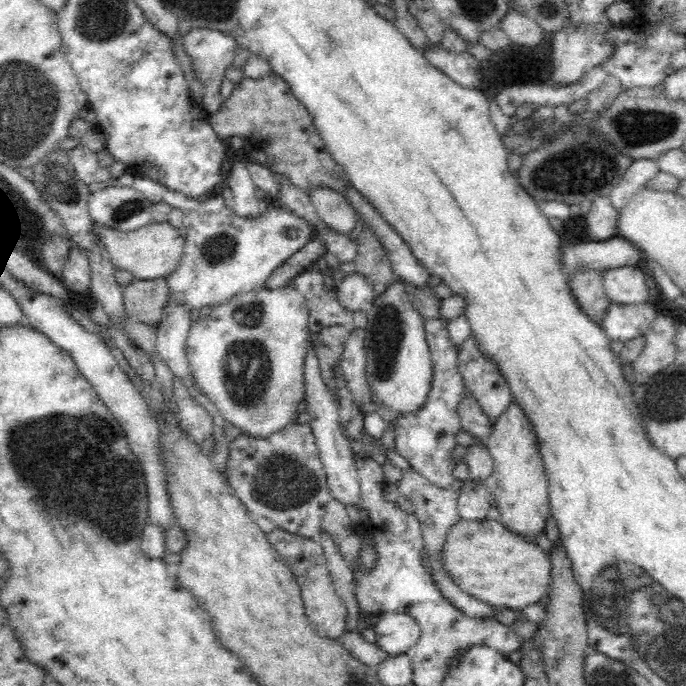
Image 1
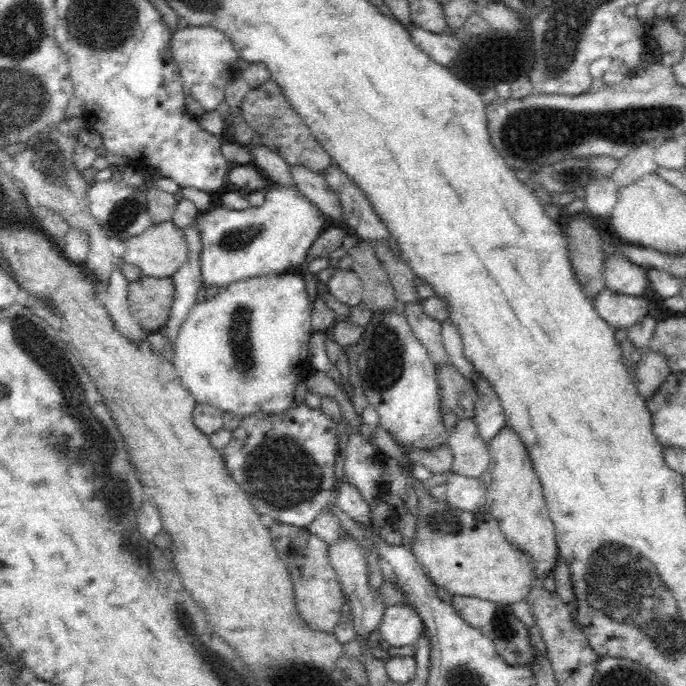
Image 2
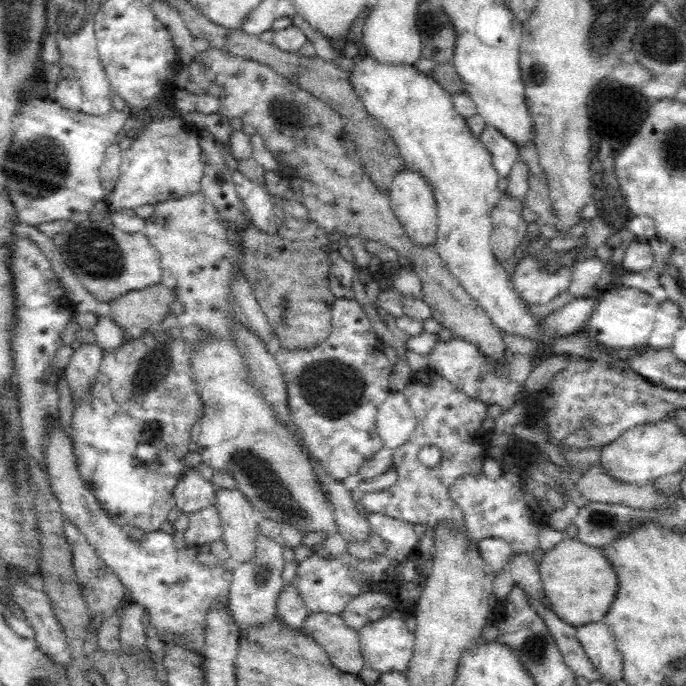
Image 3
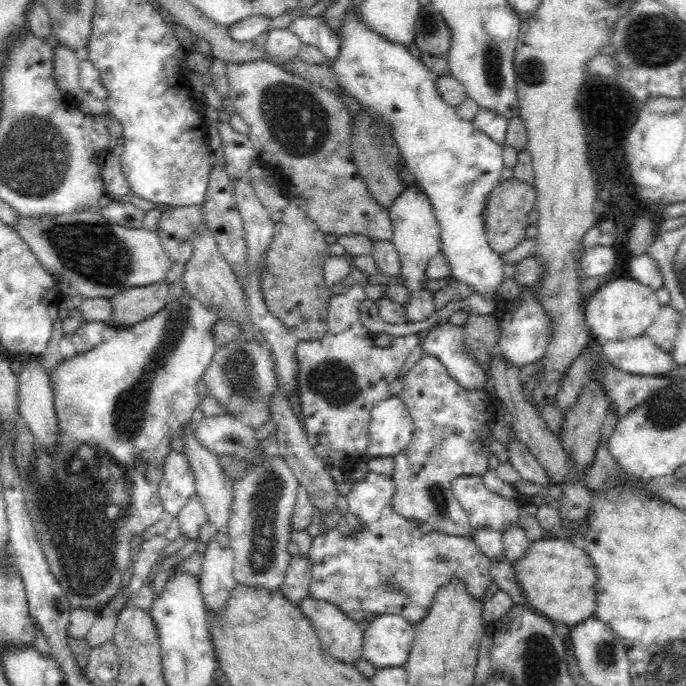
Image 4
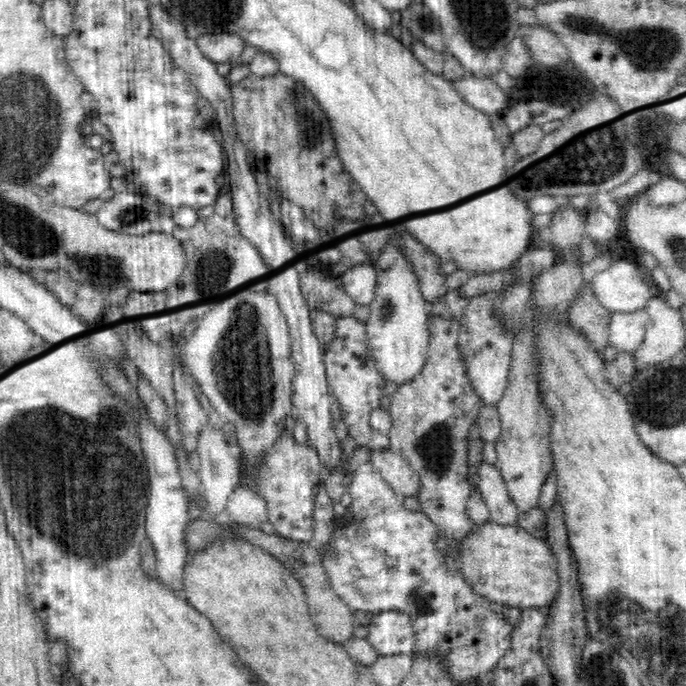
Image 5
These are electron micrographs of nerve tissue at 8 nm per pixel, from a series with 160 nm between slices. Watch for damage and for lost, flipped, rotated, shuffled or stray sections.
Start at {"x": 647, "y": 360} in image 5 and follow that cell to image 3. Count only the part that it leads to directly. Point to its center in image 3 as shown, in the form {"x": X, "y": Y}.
{"x": 668, "y": 322}

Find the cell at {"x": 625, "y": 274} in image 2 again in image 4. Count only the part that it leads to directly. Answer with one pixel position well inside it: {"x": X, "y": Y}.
{"x": 622, "y": 309}

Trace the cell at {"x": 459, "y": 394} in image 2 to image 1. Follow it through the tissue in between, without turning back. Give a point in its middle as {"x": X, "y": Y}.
{"x": 473, "y": 420}

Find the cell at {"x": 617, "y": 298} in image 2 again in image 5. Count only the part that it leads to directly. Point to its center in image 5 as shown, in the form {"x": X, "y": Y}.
{"x": 627, "y": 331}

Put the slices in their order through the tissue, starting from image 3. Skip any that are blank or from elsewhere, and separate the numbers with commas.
3, 4, 5, 1, 2

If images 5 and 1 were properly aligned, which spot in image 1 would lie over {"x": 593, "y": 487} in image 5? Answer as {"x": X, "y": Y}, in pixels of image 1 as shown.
{"x": 594, "y": 490}

